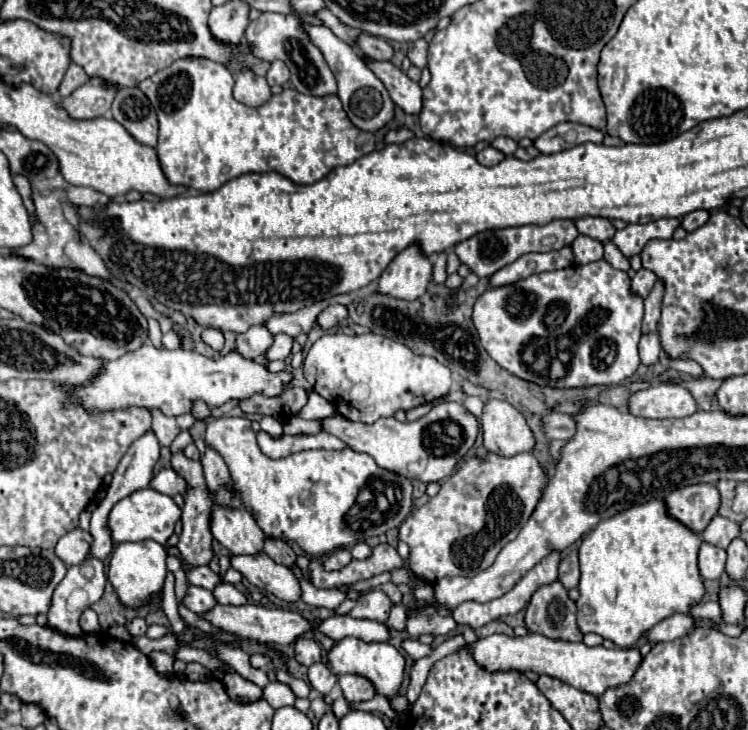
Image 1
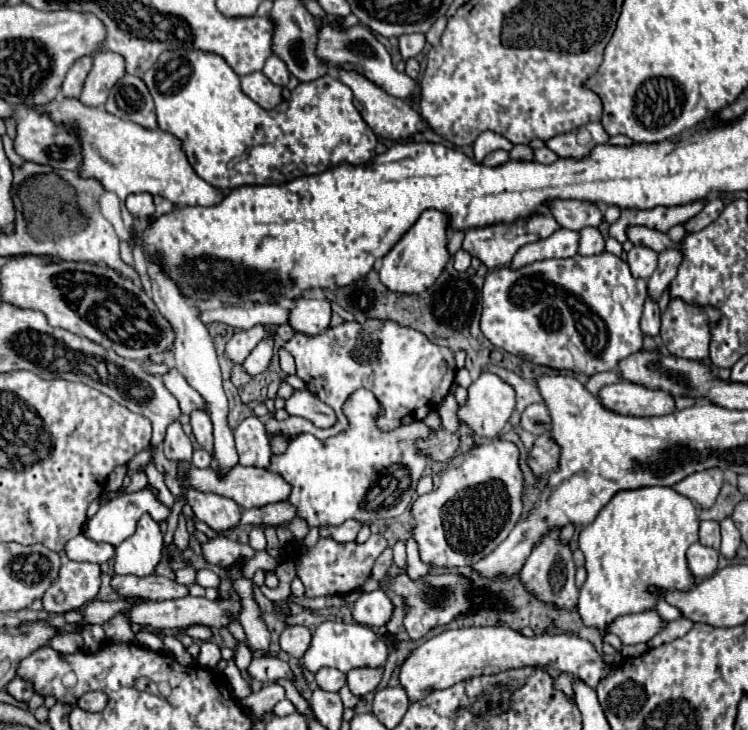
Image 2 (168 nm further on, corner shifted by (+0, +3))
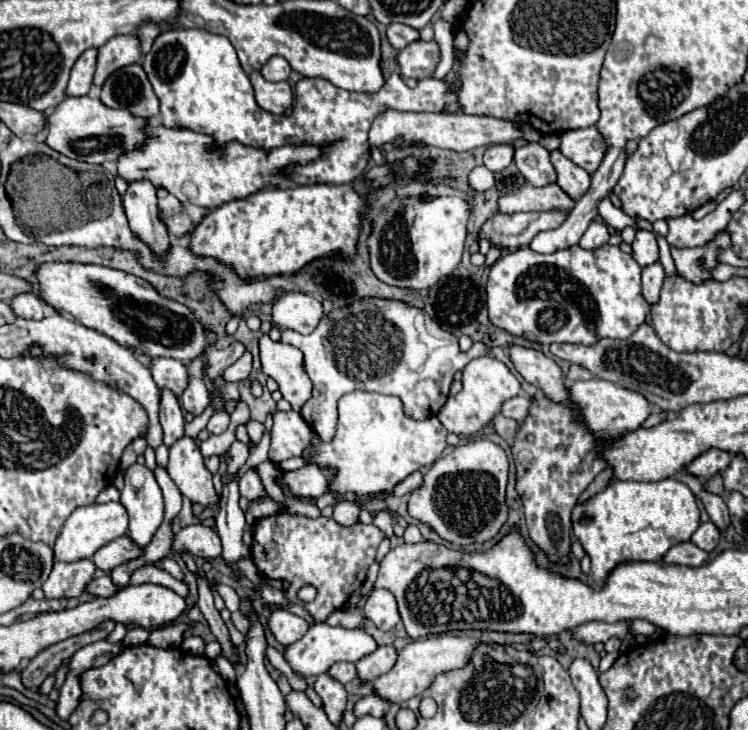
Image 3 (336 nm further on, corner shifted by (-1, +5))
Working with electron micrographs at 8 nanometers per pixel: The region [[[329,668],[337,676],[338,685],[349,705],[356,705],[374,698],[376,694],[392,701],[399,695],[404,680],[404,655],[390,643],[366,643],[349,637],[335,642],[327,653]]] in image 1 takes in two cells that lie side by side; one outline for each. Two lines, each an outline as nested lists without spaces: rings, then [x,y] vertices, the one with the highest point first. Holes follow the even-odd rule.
[[[349,637],[335,642],[327,653],[329,668],[337,677],[343,674],[354,674],[364,676],[374,686],[376,694],[384,696],[386,700],[392,701],[399,695],[402,680],[404,680],[404,655],[390,643],[366,643],[358,638]]]
[[[343,674],[343,676],[337,677],[337,679],[337,684],[340,685],[344,699],[348,701],[349,705],[365,702],[376,695],[374,686],[364,676]]]

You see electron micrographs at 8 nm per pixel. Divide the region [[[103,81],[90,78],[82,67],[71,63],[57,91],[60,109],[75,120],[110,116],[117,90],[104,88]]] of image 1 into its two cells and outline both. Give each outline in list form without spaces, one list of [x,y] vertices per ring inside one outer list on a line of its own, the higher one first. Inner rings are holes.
[[[71,63],[58,87],[57,96],[62,98],[70,96],[74,90],[80,89],[80,86],[84,86],[89,81],[90,77],[84,72],[84,69]]]
[[[90,78],[80,89],[70,96],[58,97],[60,109],[75,120],[92,120],[110,116],[112,101],[117,90],[103,87],[103,79]]]

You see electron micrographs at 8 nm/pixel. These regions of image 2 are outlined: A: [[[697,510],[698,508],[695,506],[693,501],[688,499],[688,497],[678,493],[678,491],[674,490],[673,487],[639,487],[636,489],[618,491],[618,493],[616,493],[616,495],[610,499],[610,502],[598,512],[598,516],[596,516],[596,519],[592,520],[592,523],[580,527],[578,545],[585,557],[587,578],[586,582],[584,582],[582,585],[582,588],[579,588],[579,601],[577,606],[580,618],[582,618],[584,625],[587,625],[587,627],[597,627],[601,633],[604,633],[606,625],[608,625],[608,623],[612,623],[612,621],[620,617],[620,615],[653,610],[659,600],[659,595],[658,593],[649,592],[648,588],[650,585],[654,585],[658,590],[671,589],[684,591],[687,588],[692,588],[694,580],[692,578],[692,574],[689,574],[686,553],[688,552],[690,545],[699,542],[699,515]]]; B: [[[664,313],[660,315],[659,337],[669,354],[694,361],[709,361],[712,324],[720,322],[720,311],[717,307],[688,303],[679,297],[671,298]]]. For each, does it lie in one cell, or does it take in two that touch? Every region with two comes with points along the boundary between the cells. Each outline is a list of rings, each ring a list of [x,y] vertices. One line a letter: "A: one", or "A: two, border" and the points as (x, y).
A: one
B: one

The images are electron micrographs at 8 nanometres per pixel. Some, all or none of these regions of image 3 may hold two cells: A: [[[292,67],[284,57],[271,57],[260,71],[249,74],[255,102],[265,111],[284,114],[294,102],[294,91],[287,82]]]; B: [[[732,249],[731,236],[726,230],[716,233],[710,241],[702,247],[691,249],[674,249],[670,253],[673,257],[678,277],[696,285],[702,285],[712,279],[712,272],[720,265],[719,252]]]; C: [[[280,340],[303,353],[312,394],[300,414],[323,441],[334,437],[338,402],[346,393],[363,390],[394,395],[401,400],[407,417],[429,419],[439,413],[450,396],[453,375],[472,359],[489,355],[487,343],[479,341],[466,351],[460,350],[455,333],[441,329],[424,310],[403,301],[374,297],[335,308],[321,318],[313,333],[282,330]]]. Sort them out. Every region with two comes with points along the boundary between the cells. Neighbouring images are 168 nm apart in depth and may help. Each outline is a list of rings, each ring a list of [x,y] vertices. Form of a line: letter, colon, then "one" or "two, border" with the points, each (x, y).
A: two, border (260, 71), (268, 80), (286, 81)
B: one
C: one

